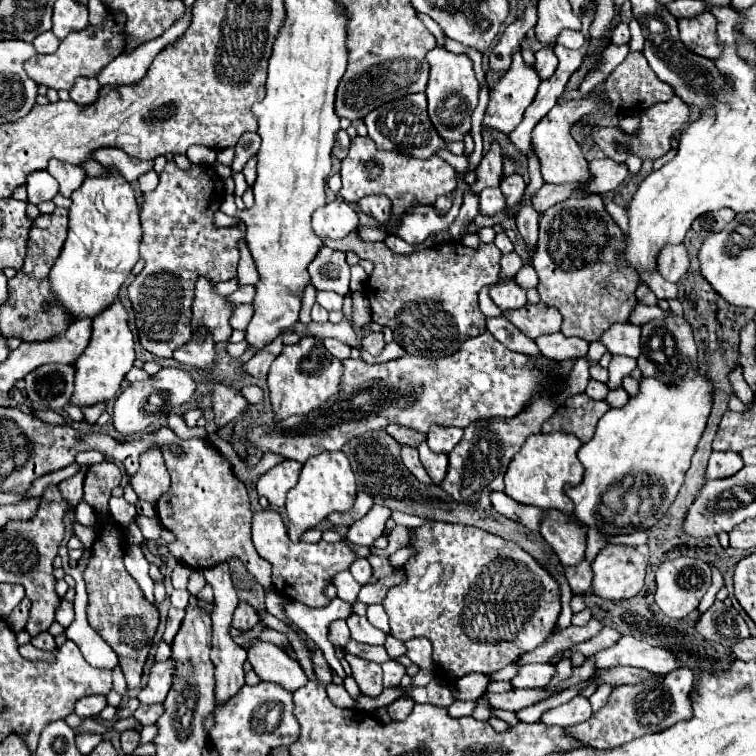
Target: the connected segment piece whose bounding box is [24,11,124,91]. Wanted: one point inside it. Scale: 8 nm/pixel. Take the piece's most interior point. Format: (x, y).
(85, 53)

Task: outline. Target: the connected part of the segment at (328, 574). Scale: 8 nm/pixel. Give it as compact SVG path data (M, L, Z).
M260 511L254 515L254 519L252 519L252 541L254 541L256 551L262 555L262 559L272 563L272 585L274 585L274 589L280 595L290 597L292 601L298 601L306 607L326 607L330 603L330 599L324 595L324 589L332 583L336 573L346 571L358 559L354 549L344 541L342 543L318 541L312 545L292 543L288 539L286 525L276 511Z

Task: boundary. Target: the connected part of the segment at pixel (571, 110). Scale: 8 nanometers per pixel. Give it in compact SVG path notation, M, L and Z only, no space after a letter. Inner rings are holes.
M590 93L578 101L558 101L556 107L552 107L548 115L544 115L544 119L540 119L540 123L534 127L532 151L536 153L540 161L540 171L546 183L558 185L566 181L588 181L590 179L588 163L584 159L580 145L576 145L576 141L570 137L570 127L576 119L584 117L588 111L598 111L602 105L604 105L604 99L598 93Z

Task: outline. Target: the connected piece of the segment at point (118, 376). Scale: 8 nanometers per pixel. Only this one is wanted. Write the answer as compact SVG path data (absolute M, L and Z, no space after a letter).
M114 299L108 311L100 311L92 319L92 337L80 359L76 361L76 389L70 403L84 407L100 401L112 401L120 393L120 383L124 375L134 365L134 335L128 327L128 313L120 299Z

